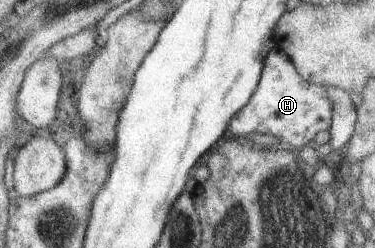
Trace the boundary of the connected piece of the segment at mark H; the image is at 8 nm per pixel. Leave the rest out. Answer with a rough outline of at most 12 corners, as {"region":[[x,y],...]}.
{"region":[[274,45],[232,134],[294,151],[331,128],[325,85]]}

